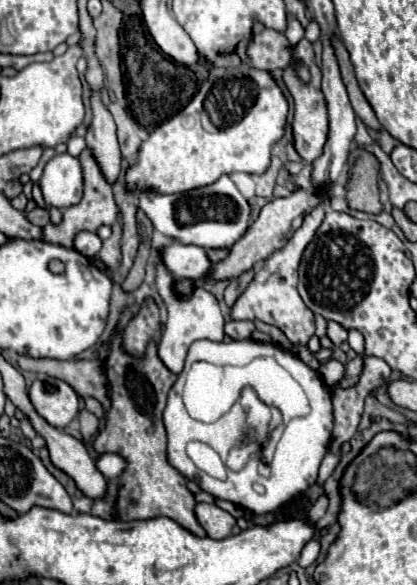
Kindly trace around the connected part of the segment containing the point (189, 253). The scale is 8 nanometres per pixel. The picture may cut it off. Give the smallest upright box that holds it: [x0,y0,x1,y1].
[163,240,213,282]

